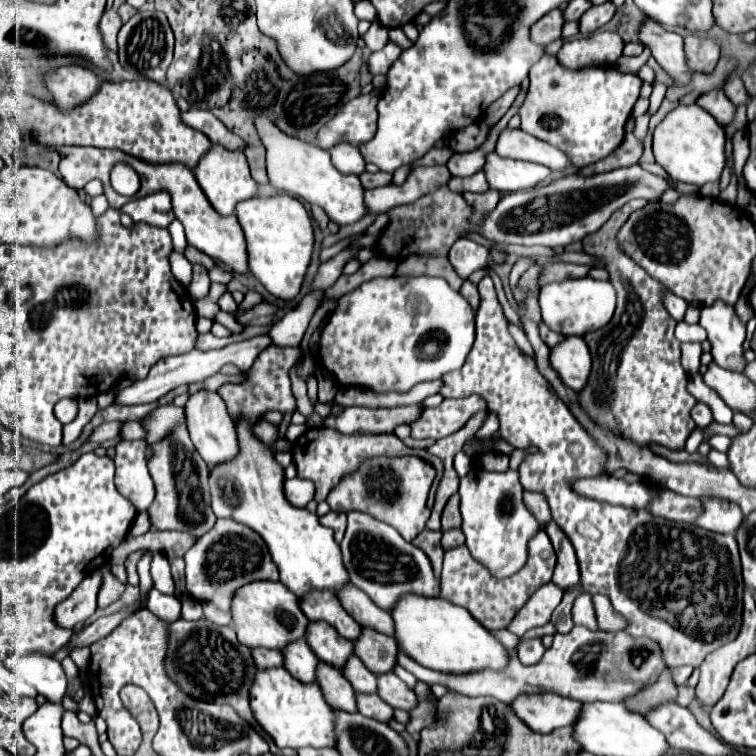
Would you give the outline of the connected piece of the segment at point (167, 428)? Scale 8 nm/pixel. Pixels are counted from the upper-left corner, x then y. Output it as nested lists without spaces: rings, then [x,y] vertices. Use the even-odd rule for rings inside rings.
[[[173,404],[157,408],[143,420],[143,428],[147,430],[147,444],[161,442],[167,438],[177,426],[185,426],[185,412]]]

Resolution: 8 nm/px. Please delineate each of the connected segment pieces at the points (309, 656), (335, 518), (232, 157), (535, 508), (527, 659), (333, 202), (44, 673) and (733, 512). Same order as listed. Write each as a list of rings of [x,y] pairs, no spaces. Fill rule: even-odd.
[[[299,640],[299,644],[291,644],[283,654],[285,668],[291,676],[309,684],[315,682],[315,668],[319,666],[319,658],[315,656],[315,652],[311,652],[305,640]]]
[[[329,512],[325,516],[319,518],[319,522],[323,526],[331,526],[335,530],[335,540],[340,543],[345,534],[345,526],[347,526],[347,516],[343,512]]]
[[[213,146],[197,164],[195,168],[195,178],[201,186],[201,190],[205,192],[207,200],[211,202],[211,206],[221,214],[221,216],[231,216],[235,214],[235,206],[243,200],[255,198],[257,196],[257,184],[249,174],[249,164],[247,158],[243,156],[241,150],[227,150],[223,146]]]
[[[525,492],[523,502],[535,514],[535,518],[541,522],[541,528],[543,528],[543,524],[547,524],[547,520],[551,520],[551,512],[547,508],[547,498],[541,492]]]
[[[541,638],[519,640],[519,644],[517,644],[517,654],[519,654],[519,660],[521,660],[525,666],[537,664],[537,662],[541,660],[541,656],[545,654],[545,648],[543,648]]]
[[[259,118],[255,120],[255,126],[263,140],[263,146],[267,148],[267,174],[273,188],[287,192],[289,196],[303,198],[309,204],[319,204],[339,226],[355,224],[369,212],[365,204],[365,188],[361,186],[359,176],[339,172],[333,166],[327,150],[287,136],[271,120]]]
[[[35,652],[35,654],[27,654],[19,660],[15,656],[9,656],[5,660],[5,664],[9,668],[13,668],[13,664],[17,664],[17,672],[23,674],[25,682],[31,684],[49,702],[55,702],[55,704],[63,702],[63,698],[67,694],[67,676],[57,660]]]
[[[705,498],[703,504],[705,504],[705,512],[695,522],[699,528],[719,534],[735,534],[739,530],[743,514],[739,512],[737,504],[727,500],[715,500],[715,498]]]

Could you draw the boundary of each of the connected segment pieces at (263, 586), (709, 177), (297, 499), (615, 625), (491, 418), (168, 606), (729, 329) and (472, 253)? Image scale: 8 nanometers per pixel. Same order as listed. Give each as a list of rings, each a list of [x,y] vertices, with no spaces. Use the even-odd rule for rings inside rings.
[[[259,580],[239,588],[233,600],[231,614],[239,642],[249,648],[283,650],[291,642],[297,642],[299,638],[307,638],[309,620],[301,612],[299,598],[293,592],[289,592],[281,582]]]
[[[697,104],[679,106],[671,110],[663,124],[655,128],[653,154],[657,164],[661,164],[673,180],[701,188],[707,182],[717,182],[725,170],[725,130]]]
[[[285,480],[283,484],[285,488],[285,498],[297,506],[297,508],[305,508],[309,500],[313,500],[313,494],[315,494],[315,486],[309,482],[309,480]]]
[[[593,594],[591,598],[593,598],[599,630],[603,630],[603,632],[619,632],[619,630],[623,630],[625,620],[623,620],[623,616],[615,614],[615,610],[611,608],[611,602],[607,600],[607,596]]]
[[[490,412],[483,423],[481,430],[476,433],[478,438],[489,438],[499,429],[499,420],[495,413]]]
[[[151,590],[149,594],[149,602],[147,602],[147,608],[157,614],[159,618],[163,620],[177,620],[181,616],[181,602],[175,598],[175,596],[167,596],[167,594],[161,594],[159,590]]]
[[[717,300],[709,308],[701,308],[699,324],[707,330],[711,354],[715,364],[733,372],[745,372],[747,360],[743,356],[745,324],[739,322],[733,306]]]
[[[457,240],[449,250],[449,260],[457,274],[467,280],[475,270],[481,270],[489,260],[489,250],[473,240]]]

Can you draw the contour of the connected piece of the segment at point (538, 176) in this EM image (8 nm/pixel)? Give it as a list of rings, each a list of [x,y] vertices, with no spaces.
[[[495,152],[487,154],[487,162],[483,170],[487,172],[489,186],[499,192],[531,190],[541,184],[547,184],[551,176],[551,170],[547,170],[541,164],[501,158]]]

